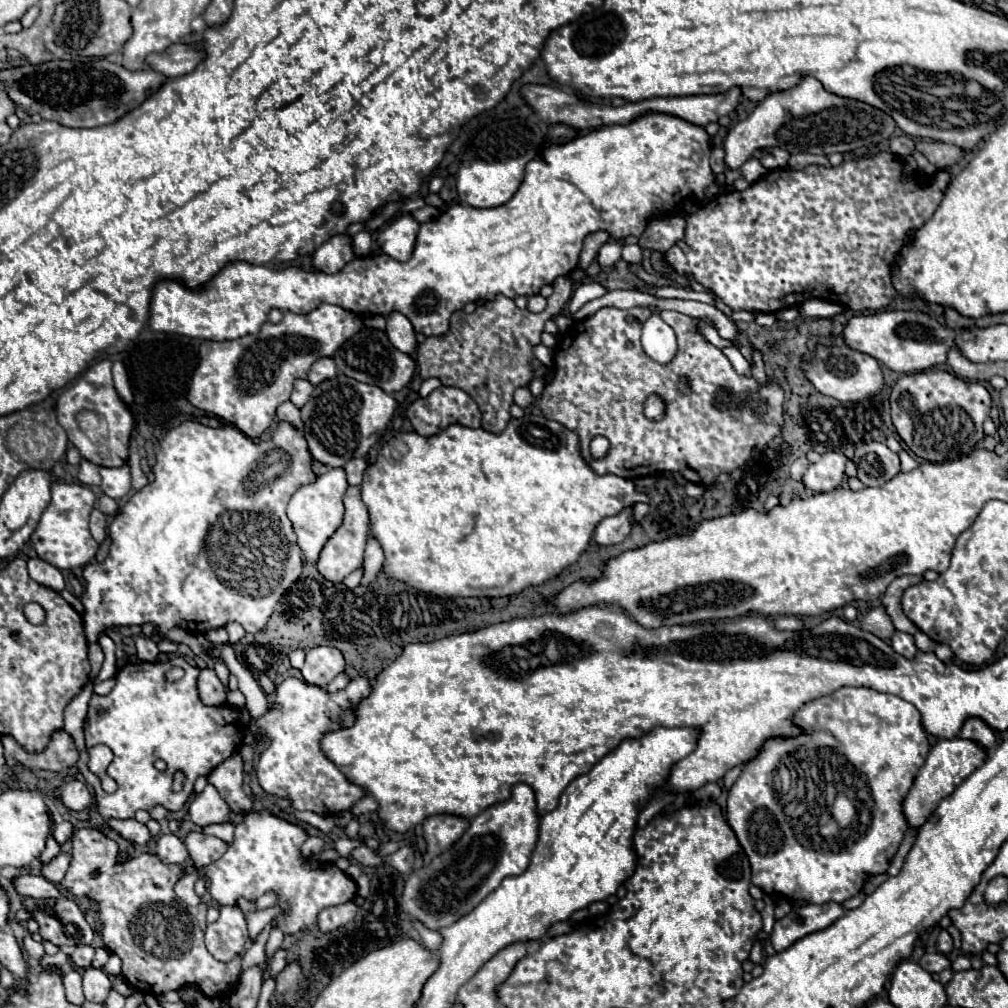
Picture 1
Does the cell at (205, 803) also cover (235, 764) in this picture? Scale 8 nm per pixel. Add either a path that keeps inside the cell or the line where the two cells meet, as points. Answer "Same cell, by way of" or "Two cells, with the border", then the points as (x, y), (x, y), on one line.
Two cells, with the border (209, 784), (213, 785), (213, 787), (217, 789), (219, 795), (227, 802), (227, 805), (229, 805), (229, 807), (231, 808), (233, 814)

